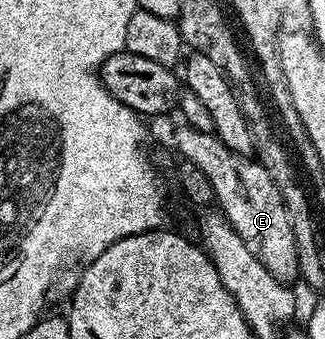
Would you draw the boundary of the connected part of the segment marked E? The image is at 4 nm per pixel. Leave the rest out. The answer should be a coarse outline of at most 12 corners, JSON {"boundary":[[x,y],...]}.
{"boundary":[[151,128],[207,174],[220,215],[276,280],[301,267],[275,178],[213,132]]}

